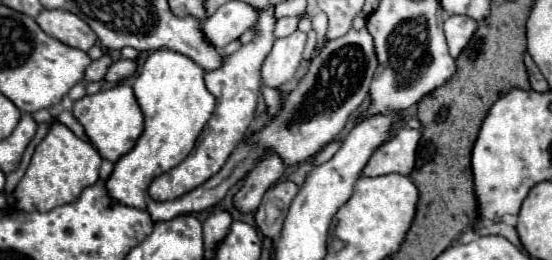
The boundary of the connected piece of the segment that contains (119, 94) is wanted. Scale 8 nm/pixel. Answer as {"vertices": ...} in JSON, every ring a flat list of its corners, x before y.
{"vertices":[[120,83,120,85,112,87,112,89,106,89,106,91,86,95,86,97,78,99,74,103,72,113,84,125,86,135,90,137,90,143,98,149,98,153,104,159,114,161,114,163,136,145,138,137,144,131,142,109,140,109,140,105,138,105,138,101,134,97,132,87,124,85,124,83]]}

